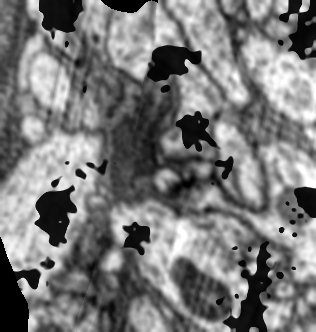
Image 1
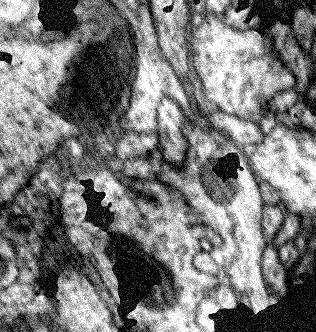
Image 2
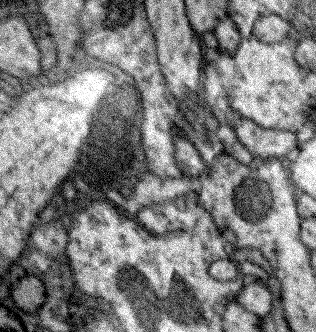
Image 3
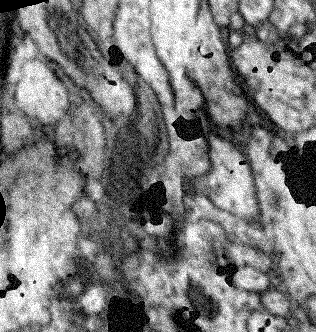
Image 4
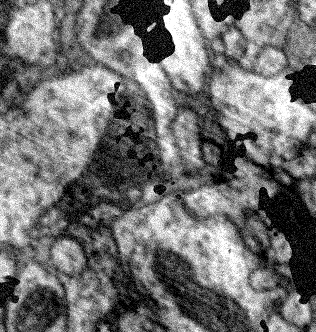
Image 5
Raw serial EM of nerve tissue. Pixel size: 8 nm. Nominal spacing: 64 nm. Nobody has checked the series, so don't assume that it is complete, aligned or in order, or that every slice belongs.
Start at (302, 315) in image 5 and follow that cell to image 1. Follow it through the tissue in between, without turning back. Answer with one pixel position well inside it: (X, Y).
(281, 290)

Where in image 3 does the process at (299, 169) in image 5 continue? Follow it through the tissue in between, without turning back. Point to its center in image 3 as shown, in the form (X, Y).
(265, 143)

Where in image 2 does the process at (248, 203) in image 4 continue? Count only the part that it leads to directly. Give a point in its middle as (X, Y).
(171, 120)

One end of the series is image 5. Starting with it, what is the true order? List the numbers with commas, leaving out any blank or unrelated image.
5, 3, 2, 1, 4

